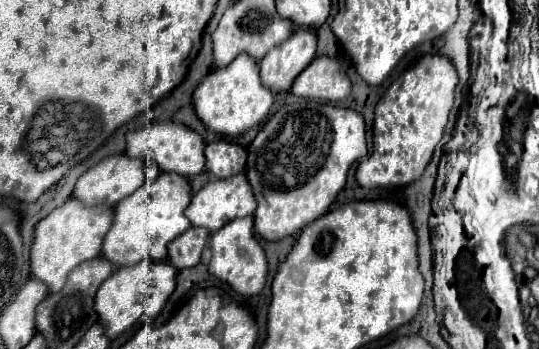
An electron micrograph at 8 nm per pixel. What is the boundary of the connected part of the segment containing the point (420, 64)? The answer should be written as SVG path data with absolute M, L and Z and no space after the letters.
M426 54L420 57L386 90L374 110L374 146L372 154L364 158L356 170L356 178L364 188L388 188L388 186L406 186L418 180L430 162L436 144L444 134L448 122L448 112L454 102L454 88L458 84L458 74L452 62L442 54Z

